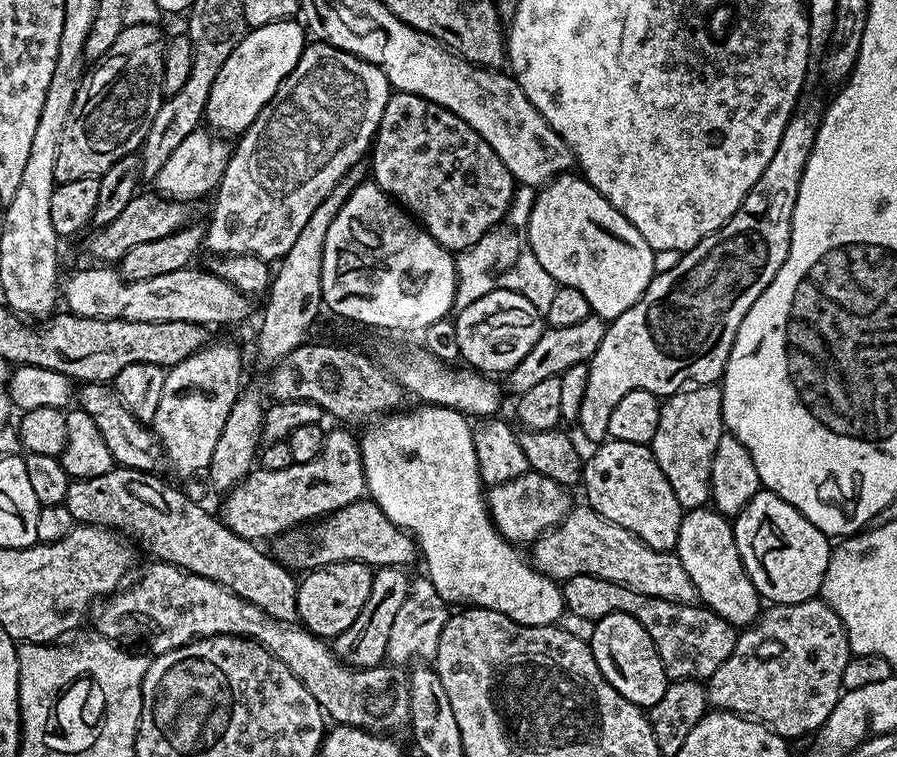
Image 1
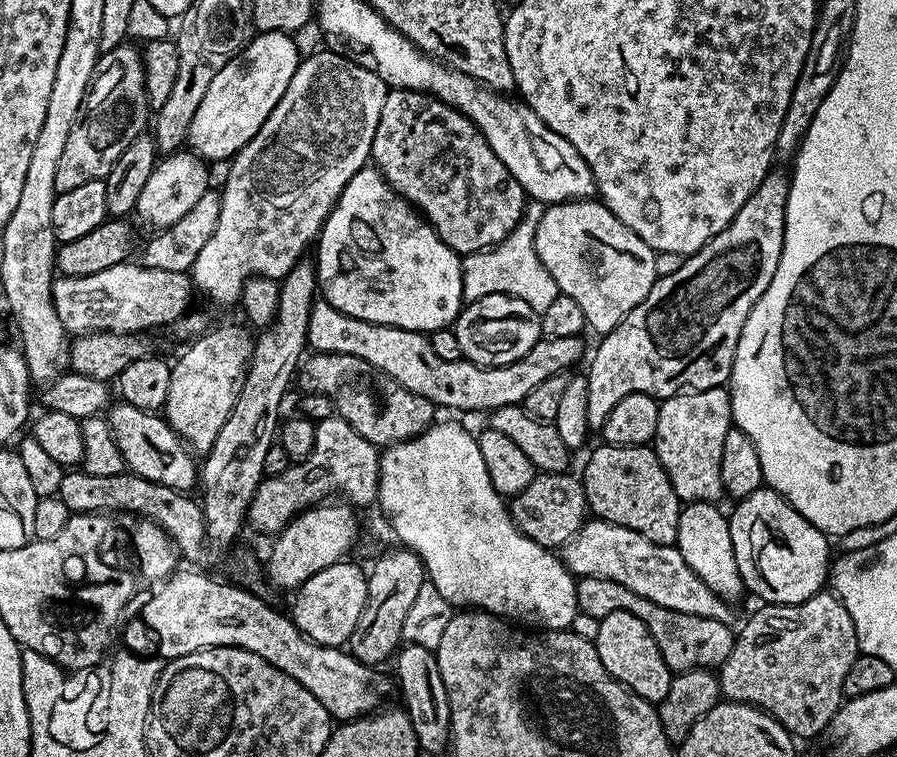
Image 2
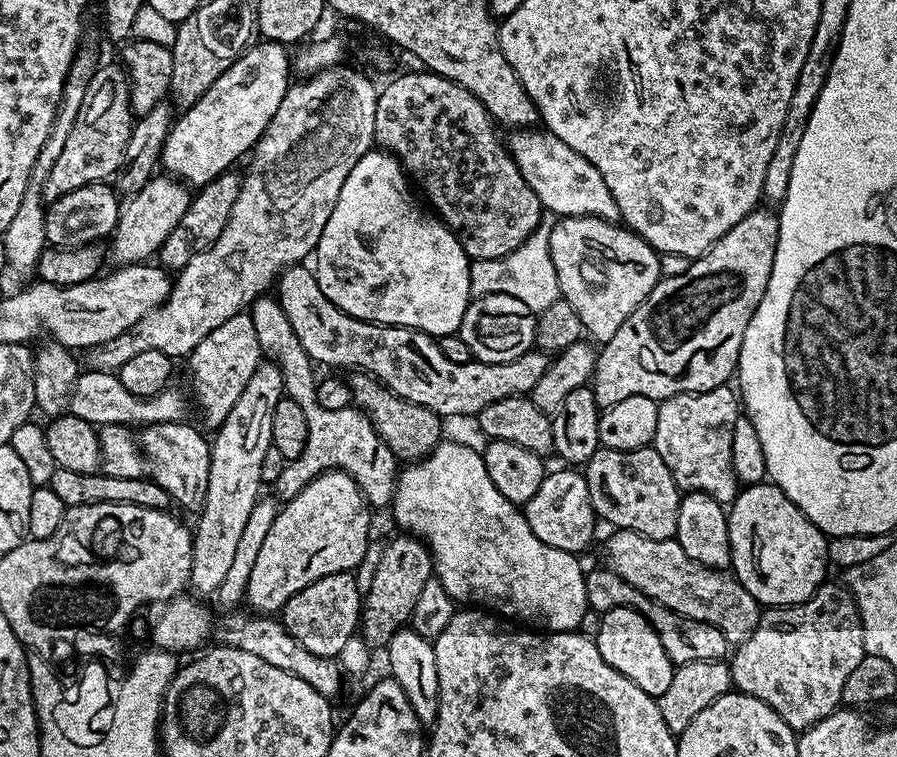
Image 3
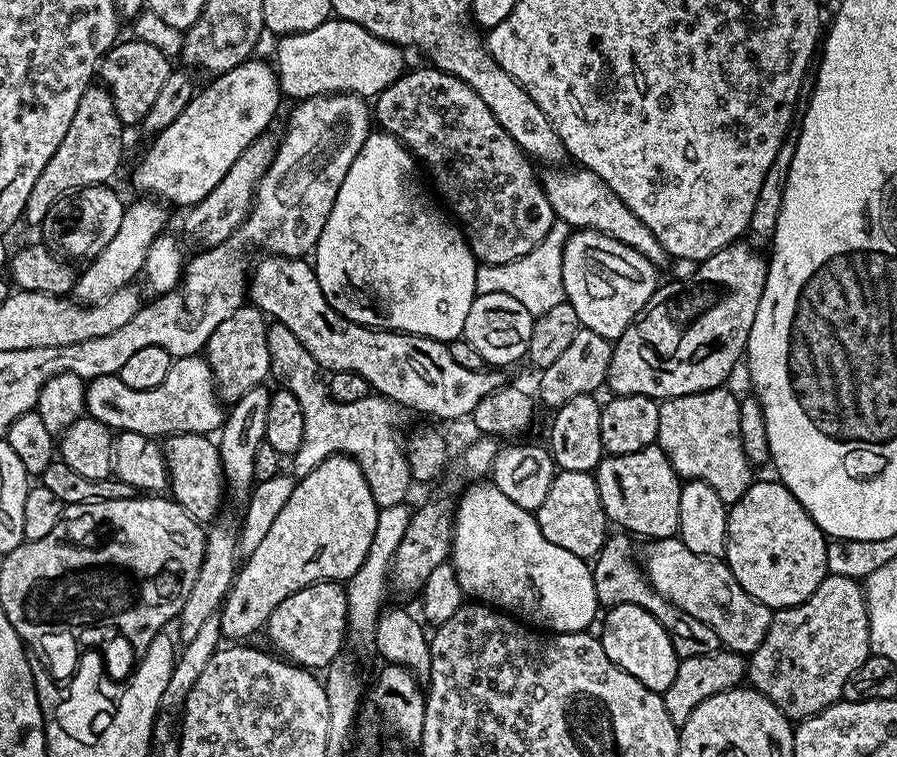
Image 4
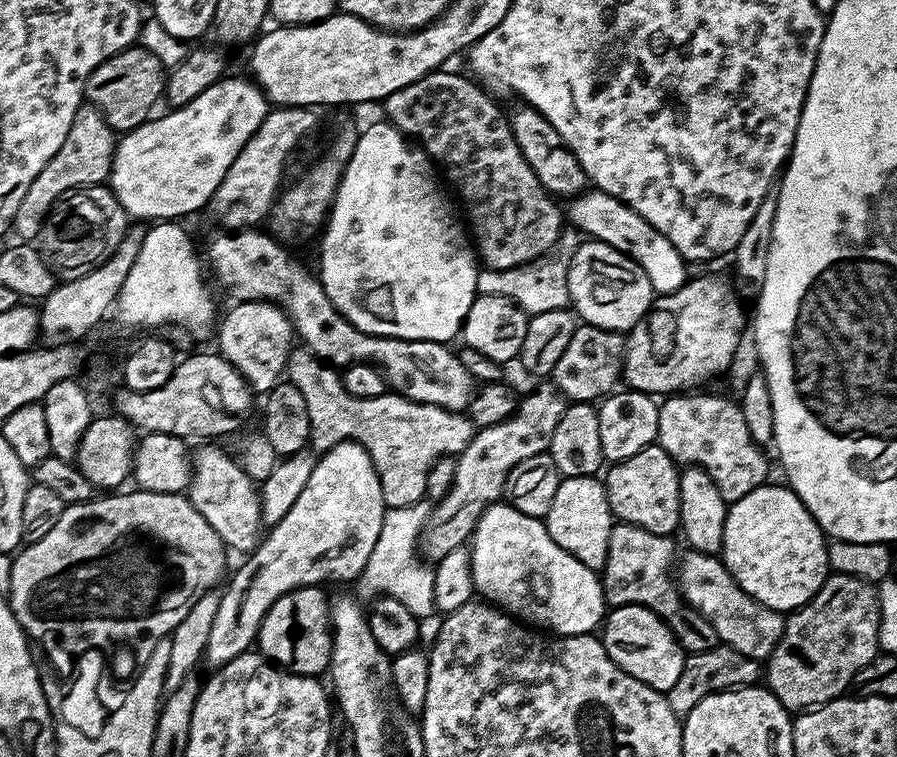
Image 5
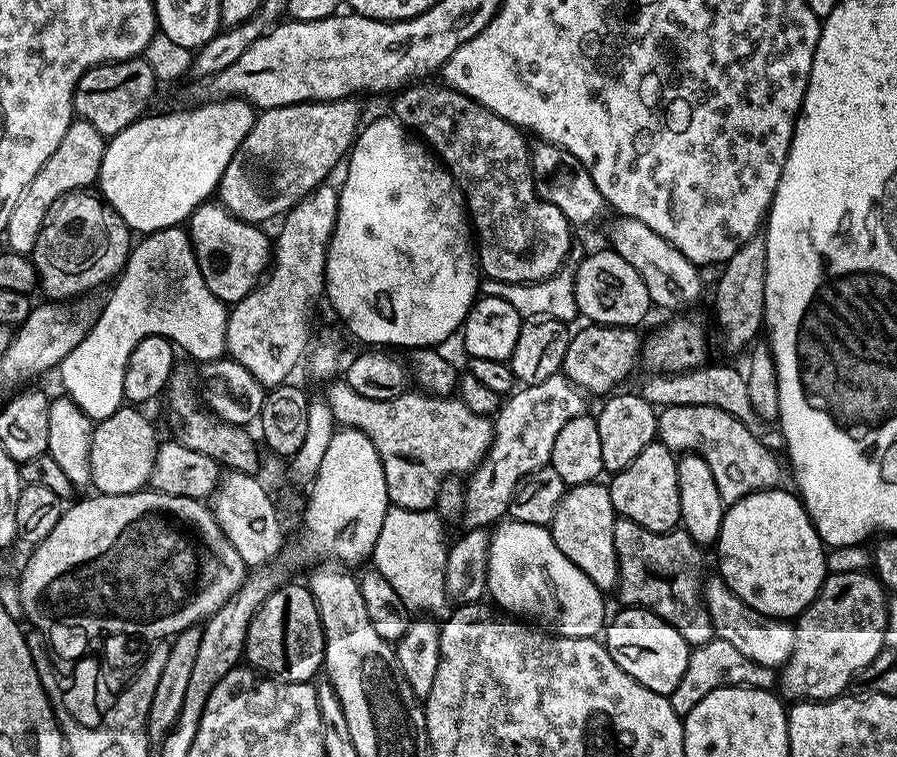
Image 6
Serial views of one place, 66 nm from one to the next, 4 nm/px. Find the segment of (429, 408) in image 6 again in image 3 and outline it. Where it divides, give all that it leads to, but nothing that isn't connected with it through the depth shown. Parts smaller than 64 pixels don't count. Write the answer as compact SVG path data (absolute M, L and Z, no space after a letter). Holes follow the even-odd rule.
M265 294L257 297L250 306L250 315L254 322L254 330L258 330L258 346L261 353L268 357L271 363L276 364L278 370L282 370L282 382L287 399L298 402L298 406L302 406L306 414L306 450L302 450L298 458L287 461L285 469L274 484L274 490L277 492L275 495L281 501L287 502L294 499L323 472L339 470L354 478L354 482L362 490L364 499L373 509L387 509L396 493L398 475L398 461L390 446L386 446L386 442L374 430L370 418L361 409L349 406L342 410L325 410L318 406L318 376L312 373L314 361L306 354L306 350L302 350L302 342L298 342L298 334L294 334L294 326L290 326L290 318L286 318L286 310L282 310L275 295Z

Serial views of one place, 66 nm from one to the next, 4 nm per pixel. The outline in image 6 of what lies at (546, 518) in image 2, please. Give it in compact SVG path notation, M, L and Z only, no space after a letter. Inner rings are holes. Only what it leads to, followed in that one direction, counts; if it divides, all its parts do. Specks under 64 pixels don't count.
M573 484L560 499L550 531L558 550L582 570L601 590L612 590L618 578L618 558L614 550L614 522L618 518L610 502L608 484Z

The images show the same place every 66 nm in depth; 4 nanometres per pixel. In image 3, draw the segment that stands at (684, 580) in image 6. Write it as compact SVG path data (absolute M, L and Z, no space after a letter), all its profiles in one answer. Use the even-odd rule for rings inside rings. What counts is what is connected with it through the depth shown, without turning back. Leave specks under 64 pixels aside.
M599 567L593 572L589 571L584 577L586 598L591 611L603 614L612 608L632 608L638 614L642 614L650 622L650 626L654 626L658 639L662 641L662 647L671 658L673 665L702 662L703 660L722 660L729 655L730 645L720 628L710 626L706 622L698 622L694 618L686 618L682 614L654 602L649 596L642 594L642 590L634 590L634 586L630 586L630 582L626 582L621 576L614 574L611 568Z

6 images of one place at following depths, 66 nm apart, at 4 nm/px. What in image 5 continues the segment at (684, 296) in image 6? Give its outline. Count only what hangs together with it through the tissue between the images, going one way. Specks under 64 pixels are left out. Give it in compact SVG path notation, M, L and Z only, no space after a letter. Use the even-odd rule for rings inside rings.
M590 188L581 195L571 197L569 204L572 205L566 208L566 216L567 219L568 216L572 219L573 226L581 228L587 233L585 234L587 237L604 241L607 245L638 262L643 272L650 278L650 284L655 293L673 292L680 289L687 280L687 261L673 243L620 199L600 189Z

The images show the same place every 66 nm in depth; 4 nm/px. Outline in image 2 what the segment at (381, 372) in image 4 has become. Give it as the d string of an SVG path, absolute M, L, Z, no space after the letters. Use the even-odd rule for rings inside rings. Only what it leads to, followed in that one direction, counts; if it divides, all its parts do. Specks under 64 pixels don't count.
M317 302L310 310L307 347L312 352L326 354L350 354L370 362L382 370L394 382L406 386L414 394L426 398L432 404L444 408L457 408L460 412L484 412L490 414L502 406L523 405L524 400L546 378L567 373L584 356L584 344L580 336L537 339L534 346L522 358L509 364L483 367L465 358L446 362L434 354L428 336L423 332L395 328L389 324L371 324L338 311L326 302Z

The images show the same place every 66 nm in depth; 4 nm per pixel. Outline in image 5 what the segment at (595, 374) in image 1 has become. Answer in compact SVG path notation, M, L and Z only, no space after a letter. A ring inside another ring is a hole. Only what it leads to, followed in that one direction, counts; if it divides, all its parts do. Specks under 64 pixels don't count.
M717 274L697 280L687 279L680 289L655 297L648 315L638 321L627 333L624 342L624 371L622 380L631 391L657 394L680 394L692 390L695 384L704 384L720 376L732 364L740 348L740 335L745 335L744 316L736 301L736 292Z

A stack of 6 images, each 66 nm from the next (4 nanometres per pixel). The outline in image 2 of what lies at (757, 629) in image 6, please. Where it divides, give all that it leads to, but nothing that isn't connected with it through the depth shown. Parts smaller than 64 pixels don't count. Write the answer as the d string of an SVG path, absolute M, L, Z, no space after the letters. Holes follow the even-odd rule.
M599 518L585 519L580 531L563 544L562 559L569 572L577 578L589 576L613 580L618 582L618 586L626 586L626 590L634 590L634 594L642 594L642 598L650 598L650 602L658 602L658 606L698 618L714 618L714 622L727 625L733 623L733 605L710 590L710 586L706 586L706 582L686 566L686 558L682 558L679 548L650 542L650 538L626 526Z

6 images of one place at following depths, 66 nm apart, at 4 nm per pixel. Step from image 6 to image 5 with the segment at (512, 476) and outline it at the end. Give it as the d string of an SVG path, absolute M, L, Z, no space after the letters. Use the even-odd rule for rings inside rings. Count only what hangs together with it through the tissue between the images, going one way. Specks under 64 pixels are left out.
M555 387L536 388L521 399L510 418L494 426L479 429L472 441L455 457L456 469L449 492L435 501L432 512L420 532L418 552L425 561L446 558L450 550L465 547L481 514L504 496L504 483L512 469L526 458L543 456L552 447L554 429L562 418L566 401Z

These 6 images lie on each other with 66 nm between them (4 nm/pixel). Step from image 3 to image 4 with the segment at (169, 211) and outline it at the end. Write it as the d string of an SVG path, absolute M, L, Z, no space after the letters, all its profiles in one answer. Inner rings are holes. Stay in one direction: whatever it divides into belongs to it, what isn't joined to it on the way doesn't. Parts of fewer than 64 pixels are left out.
M136 198L133 204L129 203L125 207L122 214L122 222L118 226L118 234L114 234L113 240L106 246L106 250L102 250L94 257L87 261L88 269L81 271L76 278L76 287L74 296L81 304L101 304L106 298L110 298L110 294L117 292L119 288L127 288L133 283L135 276L139 277L144 270L146 262L146 254L150 250L150 246L165 231L164 223L168 220L169 209L165 207L159 199L156 198Z

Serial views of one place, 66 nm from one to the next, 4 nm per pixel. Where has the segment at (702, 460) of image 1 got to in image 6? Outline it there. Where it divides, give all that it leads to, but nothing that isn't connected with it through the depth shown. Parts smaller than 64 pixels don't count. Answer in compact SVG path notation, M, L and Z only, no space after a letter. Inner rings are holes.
M670 406L663 409L658 416L658 440L674 454L695 454L710 466L714 473L714 482L718 482L718 494L722 494L725 505L737 504L755 492L767 492L777 487L780 481L780 464L776 461L777 453L773 449L762 446L762 442L738 418L726 414L726 410L718 410L714 406Z

